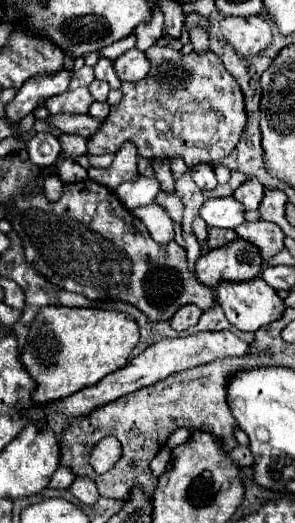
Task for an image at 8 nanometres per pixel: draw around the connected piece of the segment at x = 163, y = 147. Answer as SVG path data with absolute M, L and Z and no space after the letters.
M152 46L146 50L150 60L150 72L140 82L122 82L124 98L120 104L110 108L108 118L102 122L100 130L88 140L88 152L92 154L108 154L118 152L122 142L130 140L136 144L138 154L146 158L184 158L188 166L196 166L200 162L218 162L228 156L238 144L240 132L246 124L246 112L242 104L242 94L236 80L226 72L224 64L218 60L214 52L182 56L178 50L170 46Z

